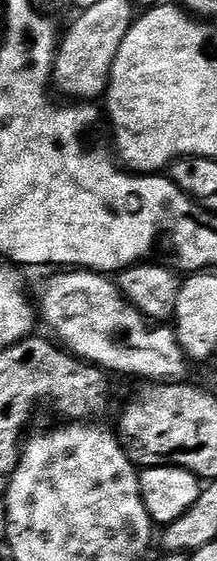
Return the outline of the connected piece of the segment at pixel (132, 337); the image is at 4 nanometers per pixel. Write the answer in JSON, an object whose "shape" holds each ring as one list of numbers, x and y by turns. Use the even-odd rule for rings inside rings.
{"shape":[[62,269,51,275,54,276,43,285,38,299,36,295,36,307,41,322,43,319,50,326,49,334,71,355,107,373,115,371,118,375,135,375,142,379,138,381,178,381,185,376,182,374,186,371,188,360,173,326,155,325,147,319,141,311,122,298,113,278,85,269]]}

